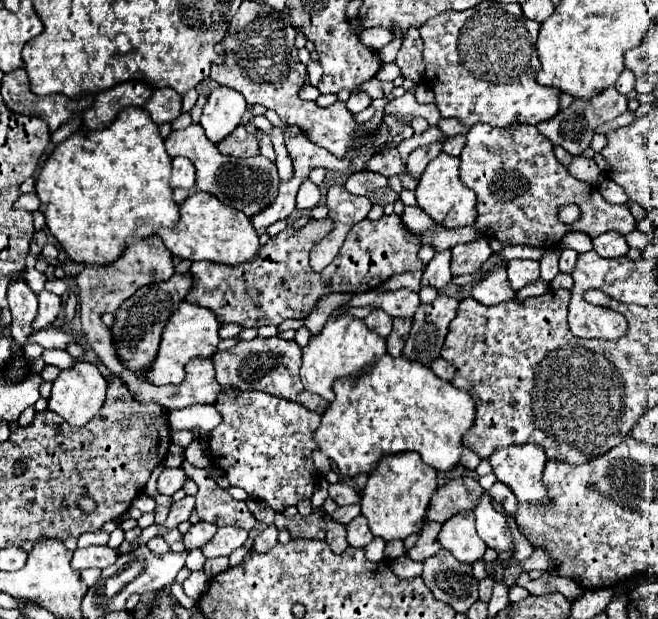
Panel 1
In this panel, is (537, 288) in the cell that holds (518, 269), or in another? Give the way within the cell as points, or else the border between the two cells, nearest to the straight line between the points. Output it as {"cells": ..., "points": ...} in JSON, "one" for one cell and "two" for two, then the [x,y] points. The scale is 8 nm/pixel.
{"cells":"two","points":[[517,293],[522,288],[524,288],[524,286],[527,286],[528,284],[533,284],[534,282],[537,282],[540,279]]}

